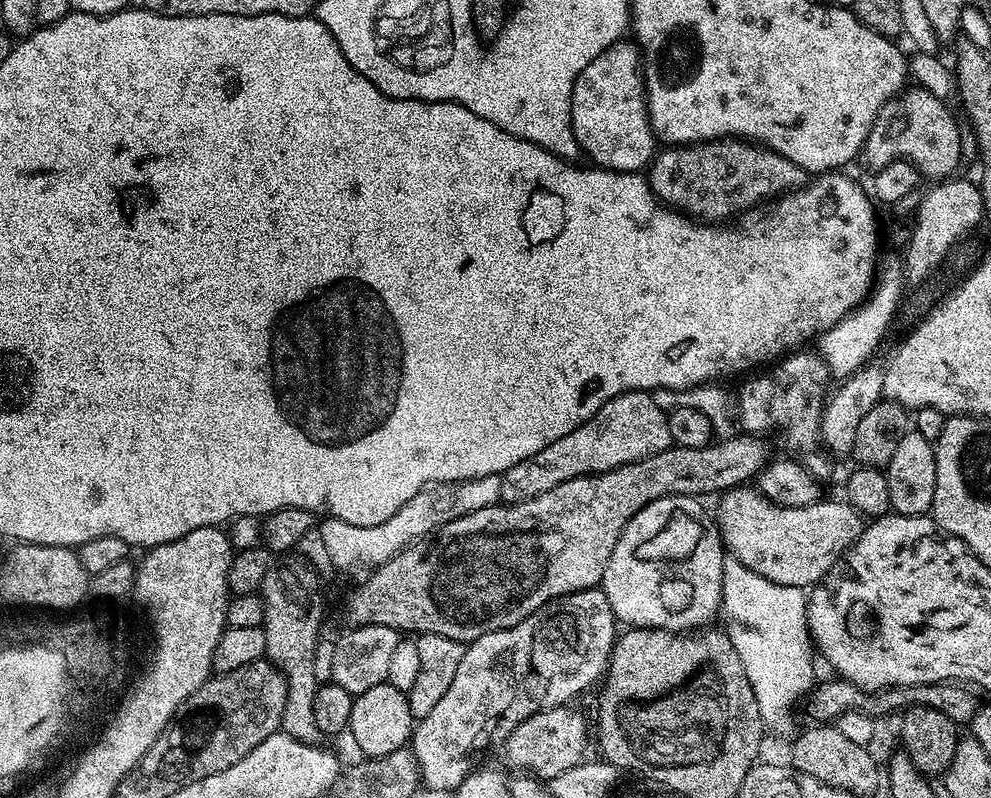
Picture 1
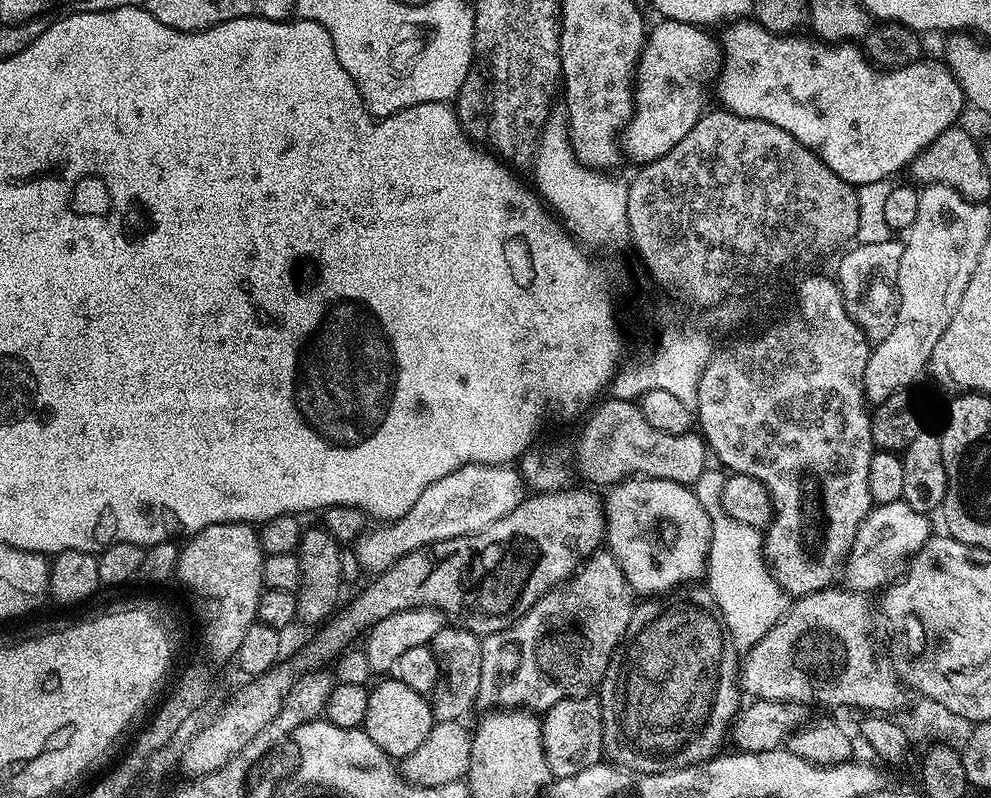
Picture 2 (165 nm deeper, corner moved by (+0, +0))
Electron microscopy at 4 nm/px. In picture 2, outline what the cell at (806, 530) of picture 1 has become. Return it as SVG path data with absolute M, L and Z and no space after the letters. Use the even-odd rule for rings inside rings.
M903 499L889 504L877 504L869 511L856 530L856 539L846 555L846 563L842 568L842 576L848 579L847 587L857 593L865 593L879 586L884 580L884 571L888 564L883 560L888 548L909 548L915 550L930 538L928 532L929 517L923 512L915 512Z

